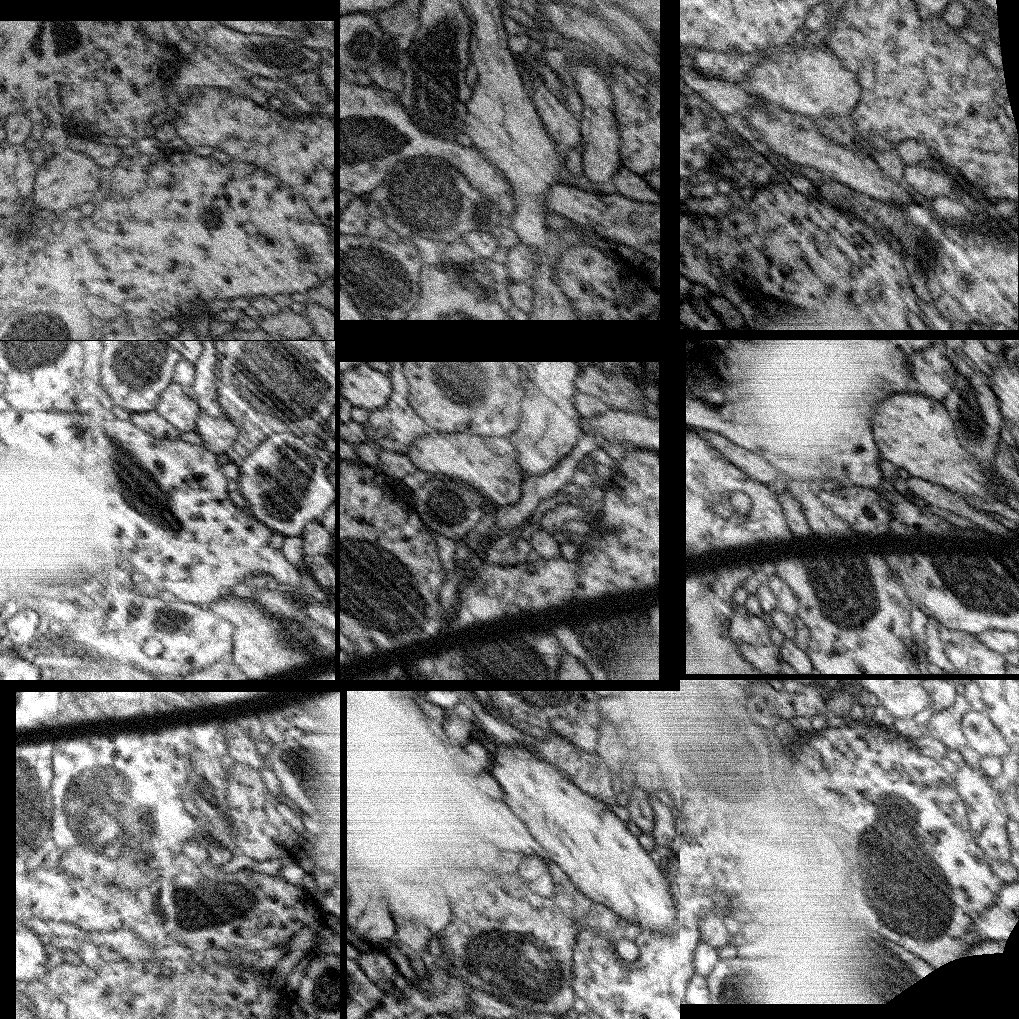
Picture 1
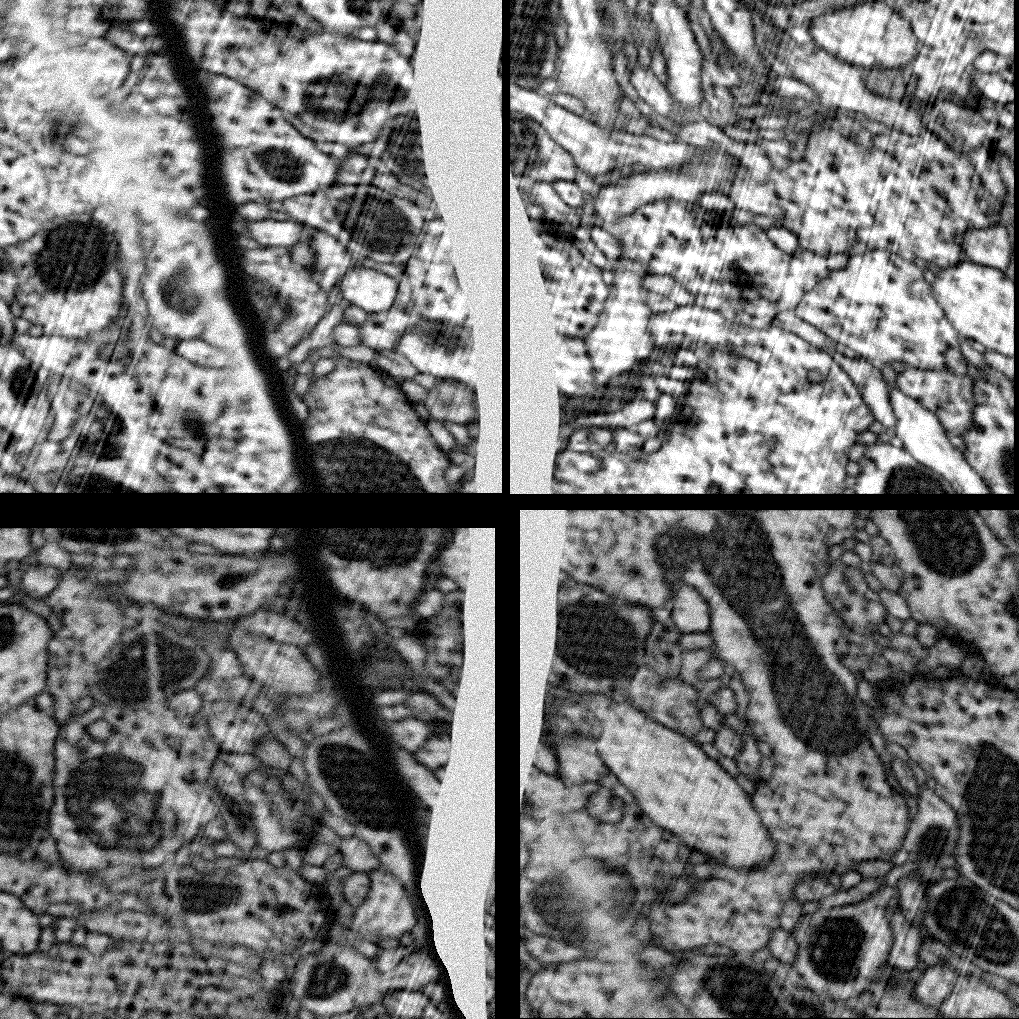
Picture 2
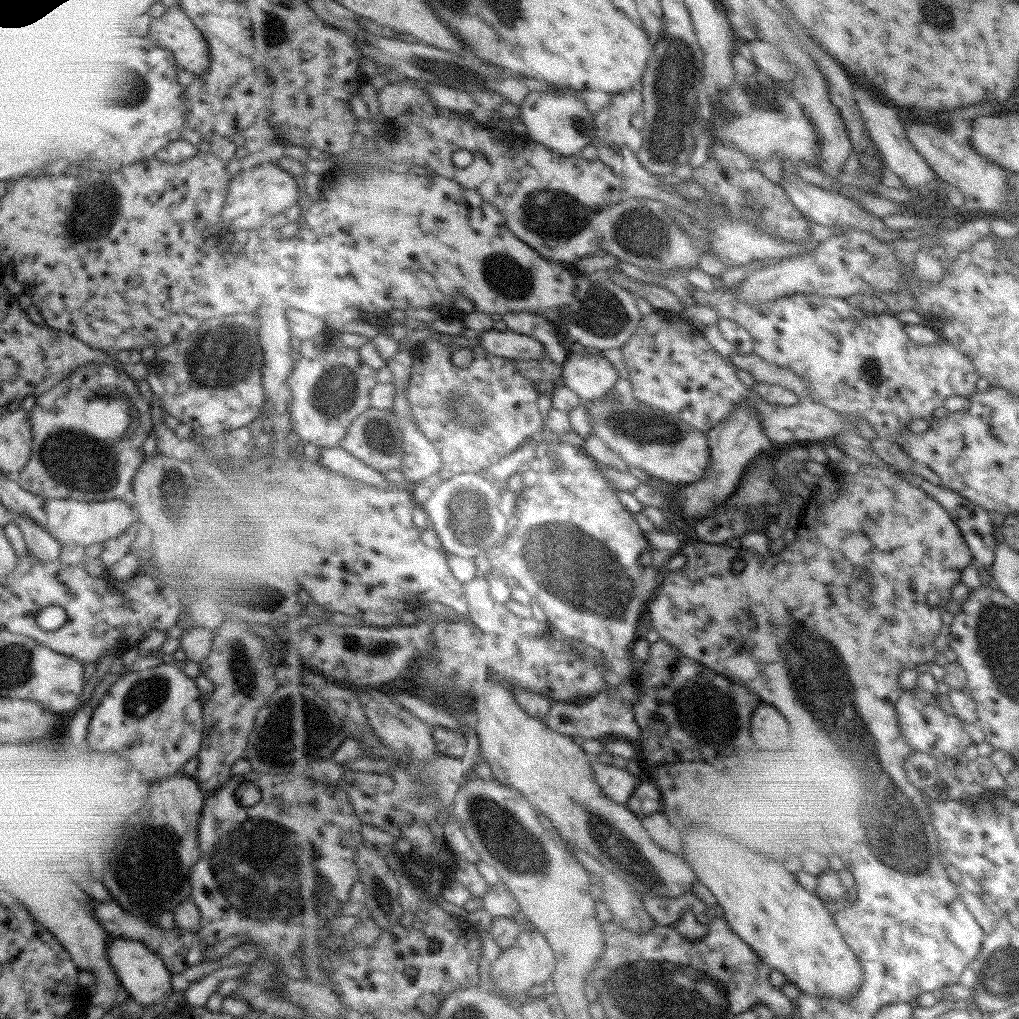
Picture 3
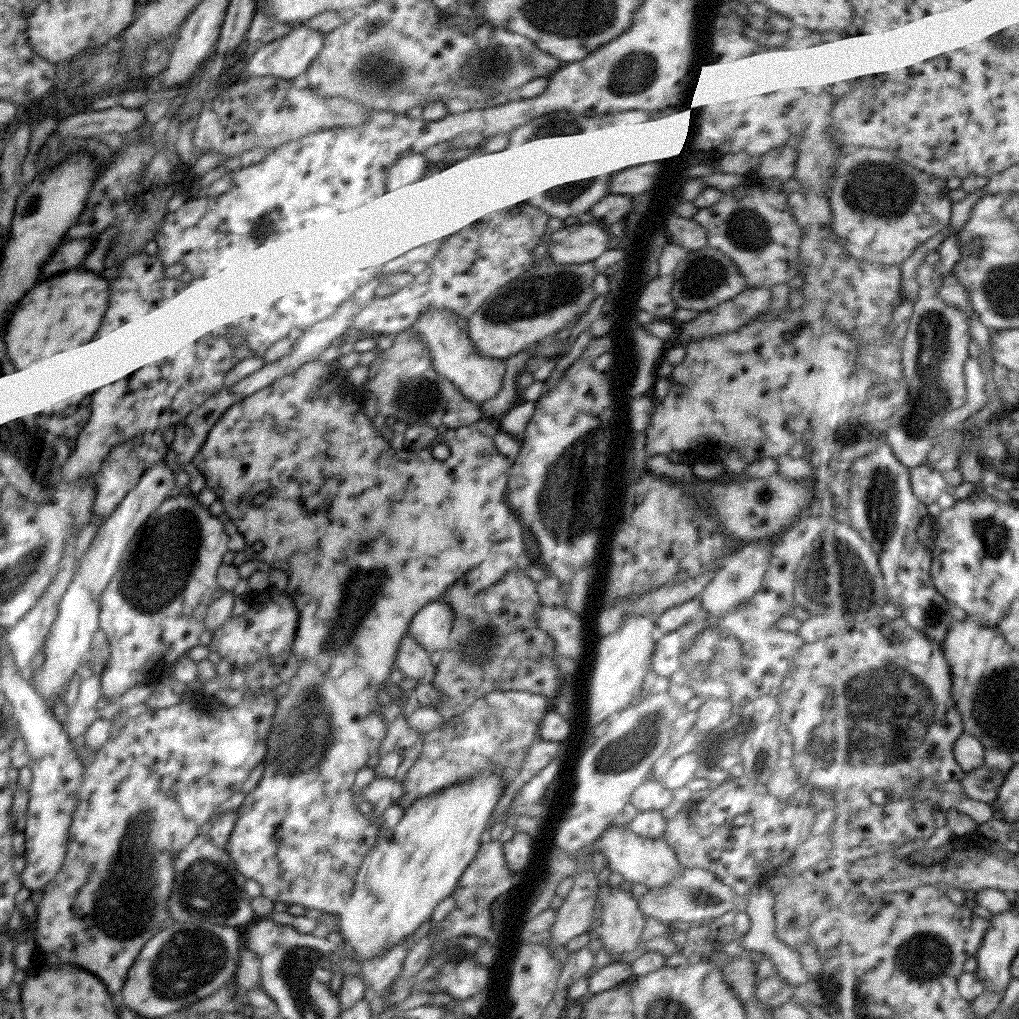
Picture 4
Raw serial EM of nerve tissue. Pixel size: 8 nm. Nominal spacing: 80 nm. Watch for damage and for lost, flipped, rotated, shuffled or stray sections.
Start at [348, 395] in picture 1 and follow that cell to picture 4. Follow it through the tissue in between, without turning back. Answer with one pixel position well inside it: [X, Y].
[582, 243]

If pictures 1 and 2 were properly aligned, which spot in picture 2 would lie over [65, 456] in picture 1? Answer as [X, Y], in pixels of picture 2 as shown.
[107, 381]

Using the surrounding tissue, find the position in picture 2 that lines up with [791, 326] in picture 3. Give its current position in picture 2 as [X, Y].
[657, 233]

